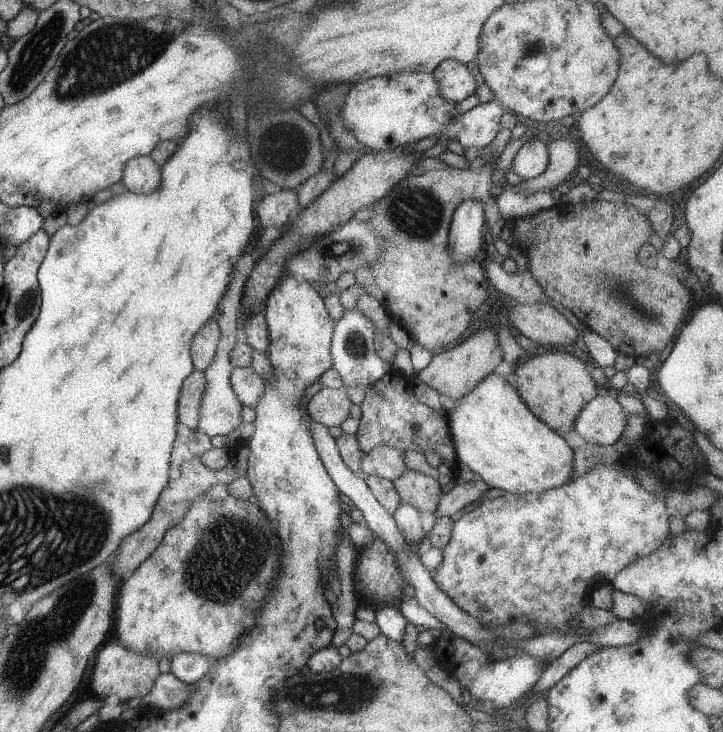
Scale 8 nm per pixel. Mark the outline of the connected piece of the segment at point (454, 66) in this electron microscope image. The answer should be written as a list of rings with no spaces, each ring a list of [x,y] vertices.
[[[444,59],[434,71],[440,94],[449,101],[457,103],[475,94],[476,82],[464,63],[454,59]]]

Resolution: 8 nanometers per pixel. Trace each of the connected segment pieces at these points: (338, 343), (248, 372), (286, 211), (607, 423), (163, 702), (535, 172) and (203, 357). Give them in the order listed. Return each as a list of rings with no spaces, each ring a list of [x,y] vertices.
[[[356,307],[349,311],[345,310],[340,320],[335,323],[333,341],[331,342],[331,357],[333,368],[341,376],[346,390],[348,386],[355,387],[361,384],[369,387],[392,370],[392,364],[382,360],[376,353],[375,330],[373,322]]]
[[[236,367],[231,374],[231,384],[243,406],[255,408],[259,396],[265,391],[265,380],[250,367]]]
[[[281,189],[276,194],[266,193],[262,196],[256,211],[264,229],[280,227],[287,223],[290,212],[300,204],[298,193],[299,191]]]
[[[596,395],[580,411],[573,430],[592,444],[614,444],[625,431],[629,414],[612,396]]]
[[[164,672],[157,676],[152,688],[146,694],[125,701],[124,705],[134,709],[148,707],[164,711],[179,707],[190,693],[189,686],[185,682],[178,680],[171,672]]]
[[[532,138],[532,140],[516,154],[512,170],[523,179],[531,179],[542,174],[549,165],[549,150],[547,144]]]
[[[215,318],[208,320],[208,324],[204,324],[204,328],[194,336],[190,352],[192,352],[192,362],[196,370],[205,372],[212,364],[220,337],[221,330]]]

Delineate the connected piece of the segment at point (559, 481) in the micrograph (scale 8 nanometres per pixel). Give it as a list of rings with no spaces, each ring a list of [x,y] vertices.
[[[490,373],[485,376],[471,391],[468,391],[461,400],[455,402],[453,408],[446,411],[458,466],[469,466],[477,478],[465,482],[457,480],[455,486],[446,494],[441,495],[437,506],[438,517],[451,516],[462,508],[466,508],[476,500],[484,499],[482,494],[491,488],[501,488],[507,493],[541,493],[546,489],[554,489],[572,480],[573,460],[575,453],[564,441],[563,435],[551,429],[541,421],[528,405],[517,394],[512,376]]]

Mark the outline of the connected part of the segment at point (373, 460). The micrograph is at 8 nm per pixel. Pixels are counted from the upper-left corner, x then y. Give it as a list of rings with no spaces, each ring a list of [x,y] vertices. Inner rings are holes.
[[[388,445],[375,446],[368,454],[363,455],[361,467],[368,476],[376,475],[392,482],[408,470],[403,451]]]

